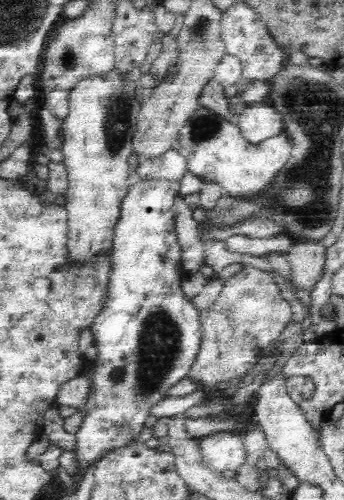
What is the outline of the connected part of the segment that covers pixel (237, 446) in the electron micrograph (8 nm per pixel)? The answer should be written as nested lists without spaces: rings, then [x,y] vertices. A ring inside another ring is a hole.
[[[216,432],[199,438],[202,462],[217,472],[238,472],[249,459],[242,433]]]

